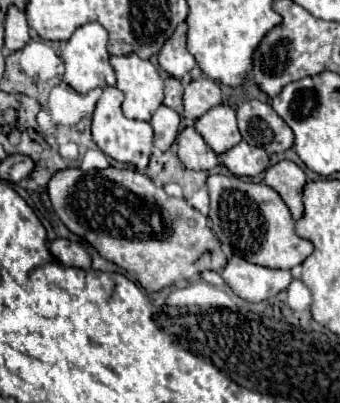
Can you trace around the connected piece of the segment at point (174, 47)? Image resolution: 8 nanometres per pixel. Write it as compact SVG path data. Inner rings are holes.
M182 22L174 34L166 40L164 48L158 54L158 64L160 68L164 68L170 76L184 80L188 78L190 70L196 66L194 56L186 50L186 30L188 26Z

